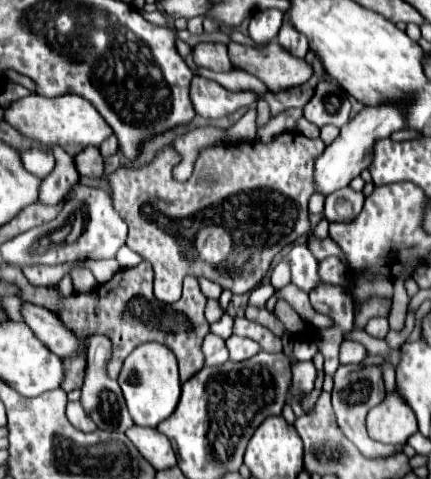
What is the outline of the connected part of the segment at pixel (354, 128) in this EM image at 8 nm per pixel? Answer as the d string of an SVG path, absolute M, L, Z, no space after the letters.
M377 105L377 107L363 107L347 125L341 127L339 137L323 151L323 155L315 161L315 183L317 191L329 195L337 189L347 187L355 177L361 175L373 161L373 145L379 139L389 137L393 131L405 127L405 117L401 117L401 109L393 109L393 105Z

